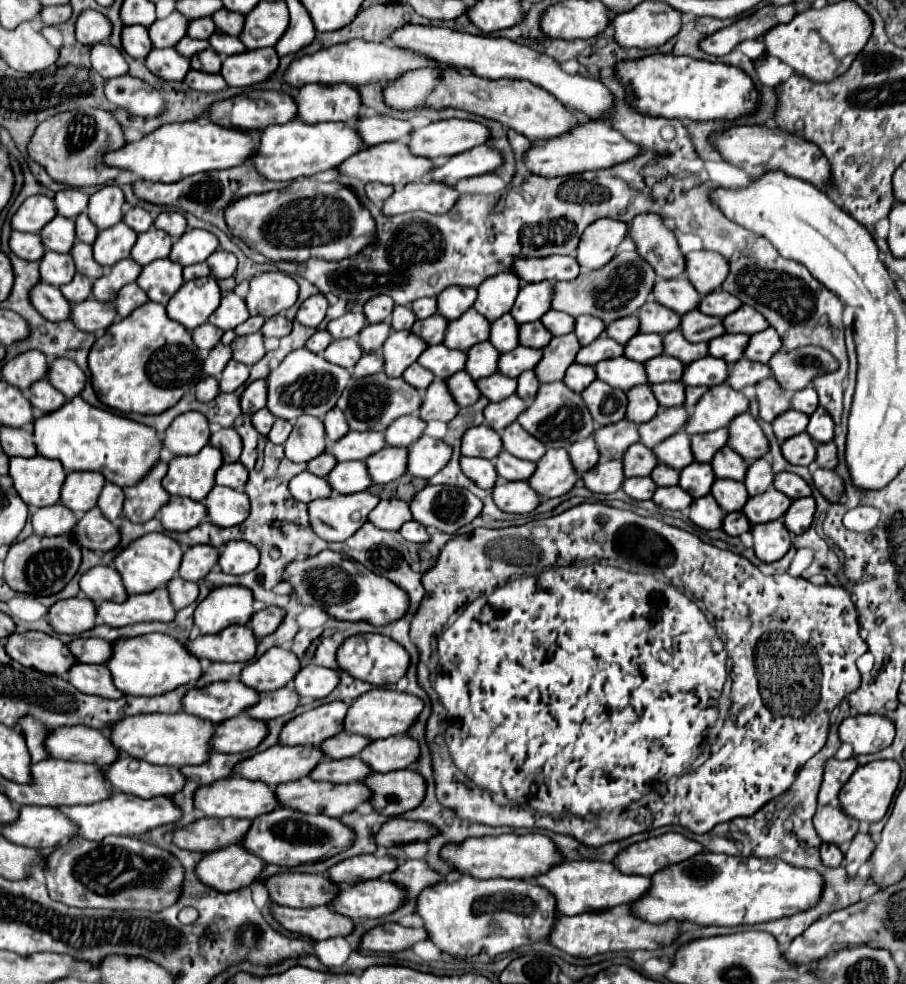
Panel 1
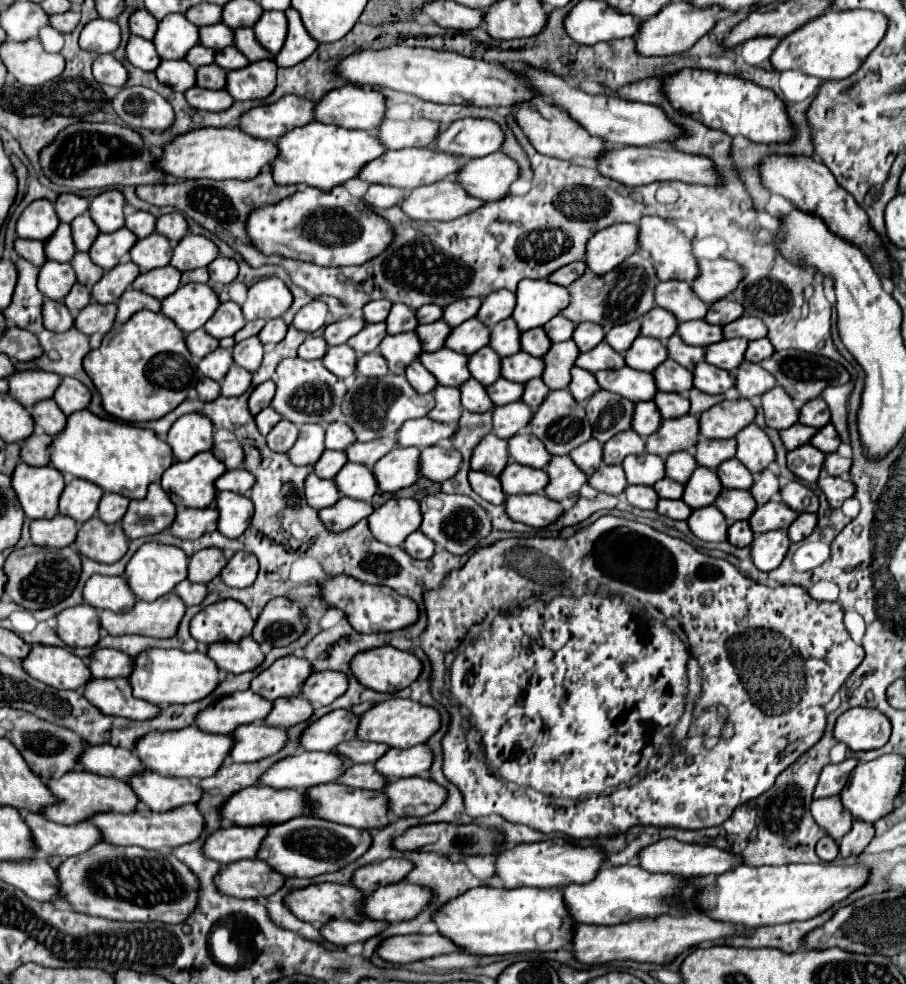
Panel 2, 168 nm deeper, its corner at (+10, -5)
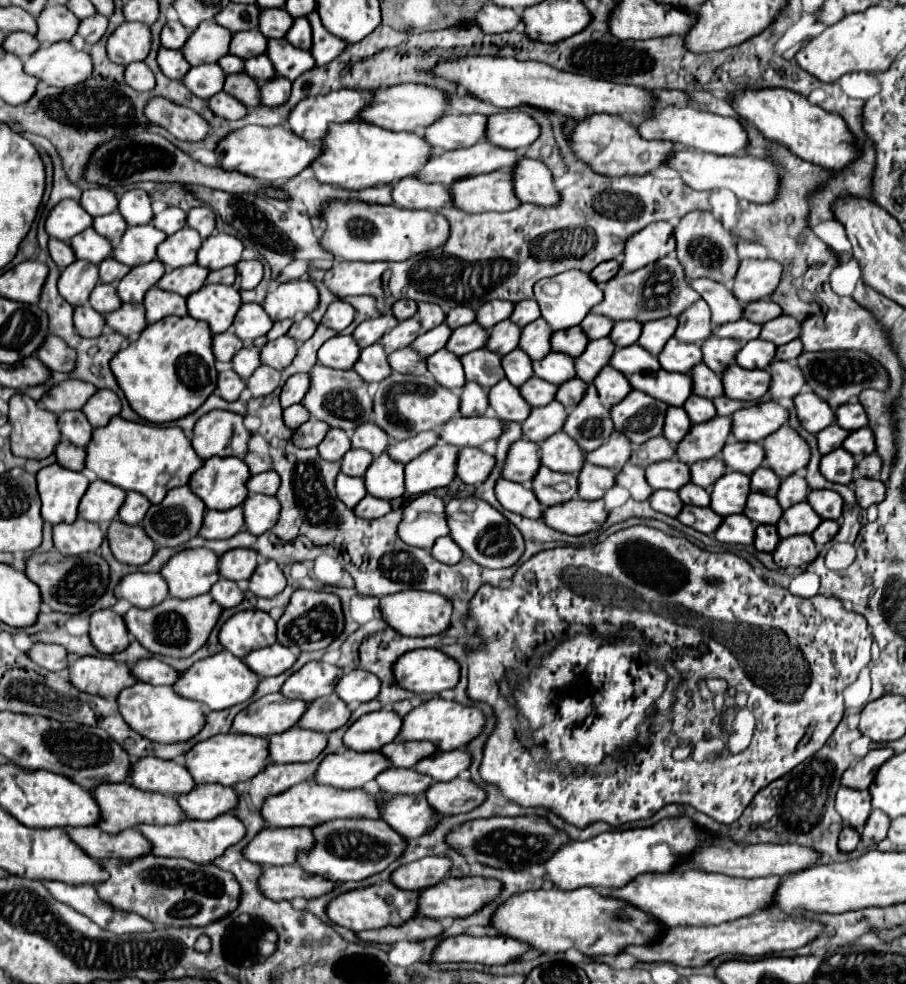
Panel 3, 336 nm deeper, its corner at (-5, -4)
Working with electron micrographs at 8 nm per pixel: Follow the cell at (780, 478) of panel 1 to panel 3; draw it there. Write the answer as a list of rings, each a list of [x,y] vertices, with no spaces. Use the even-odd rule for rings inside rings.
[[[811,490],[807,496],[807,502],[821,518],[839,520],[839,516],[841,516],[843,498],[833,490]]]

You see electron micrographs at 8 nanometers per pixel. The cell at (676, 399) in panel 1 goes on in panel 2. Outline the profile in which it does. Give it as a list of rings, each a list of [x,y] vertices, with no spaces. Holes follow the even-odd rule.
[[[660,391],[654,397],[654,403],[658,405],[664,419],[676,419],[676,417],[688,415],[688,411],[690,411],[688,397],[680,395],[680,393],[664,393],[664,391]]]

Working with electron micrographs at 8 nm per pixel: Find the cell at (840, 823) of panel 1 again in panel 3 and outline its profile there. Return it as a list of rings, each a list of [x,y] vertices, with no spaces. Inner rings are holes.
[[[839,788],[835,798],[835,810],[843,818],[843,822],[855,830],[865,826],[865,820],[871,814],[871,798],[867,790]]]

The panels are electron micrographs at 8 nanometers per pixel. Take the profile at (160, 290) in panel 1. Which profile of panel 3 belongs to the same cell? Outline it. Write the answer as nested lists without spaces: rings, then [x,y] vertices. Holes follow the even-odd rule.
[[[191,264],[191,266],[183,266],[183,268],[177,268],[177,270],[169,270],[161,276],[161,280],[157,282],[157,286],[161,290],[171,290],[179,296],[189,296],[193,292],[197,292],[203,284],[205,284],[205,278],[207,278],[209,270],[199,266],[199,264]]]

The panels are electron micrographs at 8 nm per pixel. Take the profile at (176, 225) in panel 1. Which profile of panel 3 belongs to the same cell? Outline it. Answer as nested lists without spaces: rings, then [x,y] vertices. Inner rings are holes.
[[[197,206],[187,212],[187,226],[197,230],[201,240],[209,238],[211,232],[215,230],[215,212],[207,206]]]

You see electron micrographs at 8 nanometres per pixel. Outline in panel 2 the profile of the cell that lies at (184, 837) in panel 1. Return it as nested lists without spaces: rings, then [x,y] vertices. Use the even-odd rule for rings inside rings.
[[[236,825],[224,827],[224,829],[220,829],[220,833],[212,833],[206,839],[204,853],[206,853],[206,857],[220,861],[222,865],[230,865],[230,863],[240,861],[240,859],[256,859],[260,843],[264,841],[266,835],[268,835],[268,827],[236,827]]]

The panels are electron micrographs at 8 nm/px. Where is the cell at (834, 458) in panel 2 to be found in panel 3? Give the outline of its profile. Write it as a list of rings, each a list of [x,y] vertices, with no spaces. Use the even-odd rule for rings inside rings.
[[[869,454],[865,456],[863,460],[857,462],[857,476],[867,476],[867,478],[873,478],[877,472],[881,470],[881,458],[877,454]]]

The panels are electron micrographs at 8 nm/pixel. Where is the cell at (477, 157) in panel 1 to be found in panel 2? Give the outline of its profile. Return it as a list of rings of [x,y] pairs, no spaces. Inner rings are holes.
[[[496,151],[488,157],[470,159],[458,173],[458,179],[468,193],[484,201],[500,201],[508,195],[510,185],[518,179],[520,165],[506,153]]]

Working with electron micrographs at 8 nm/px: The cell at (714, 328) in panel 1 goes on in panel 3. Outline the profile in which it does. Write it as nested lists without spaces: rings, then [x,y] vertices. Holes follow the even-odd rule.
[[[743,318],[743,320],[737,320],[737,322],[715,326],[713,336],[717,336],[717,338],[735,338],[739,342],[749,342],[749,340],[759,336],[759,330],[761,330],[759,324],[753,324],[753,322]]]

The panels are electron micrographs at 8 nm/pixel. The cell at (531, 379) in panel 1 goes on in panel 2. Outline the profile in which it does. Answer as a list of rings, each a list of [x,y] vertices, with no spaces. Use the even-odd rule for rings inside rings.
[[[532,379],[532,381],[526,383],[526,391],[524,391],[524,397],[522,397],[522,399],[524,399],[524,403],[530,405],[532,409],[538,409],[540,403],[546,399],[548,391],[550,391],[550,389],[544,385],[542,379]]]

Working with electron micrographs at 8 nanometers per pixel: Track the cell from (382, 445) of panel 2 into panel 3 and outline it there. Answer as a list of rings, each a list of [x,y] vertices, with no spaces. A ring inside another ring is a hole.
[[[421,432],[419,436],[413,436],[411,440],[401,440],[401,442],[393,442],[387,448],[387,454],[391,460],[397,460],[401,464],[407,464],[409,460],[417,458],[419,454],[423,454],[427,448],[431,448],[437,442],[437,432]]]

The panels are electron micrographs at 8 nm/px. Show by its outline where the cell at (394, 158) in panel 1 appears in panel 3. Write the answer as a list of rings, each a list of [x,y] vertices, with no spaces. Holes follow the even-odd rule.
[[[487,142],[473,144],[469,148],[451,150],[443,154],[431,156],[415,178],[437,184],[451,184],[455,180],[495,172],[499,168],[511,168],[517,162],[517,154],[513,150],[503,150]]]

